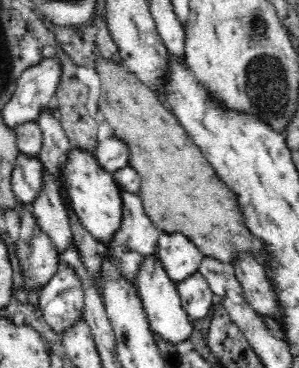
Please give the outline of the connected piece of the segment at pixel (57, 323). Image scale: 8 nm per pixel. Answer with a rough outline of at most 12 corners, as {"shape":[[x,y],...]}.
{"shape":[[59,262],[38,294],[44,319],[60,338],[82,318],[84,288]]}

